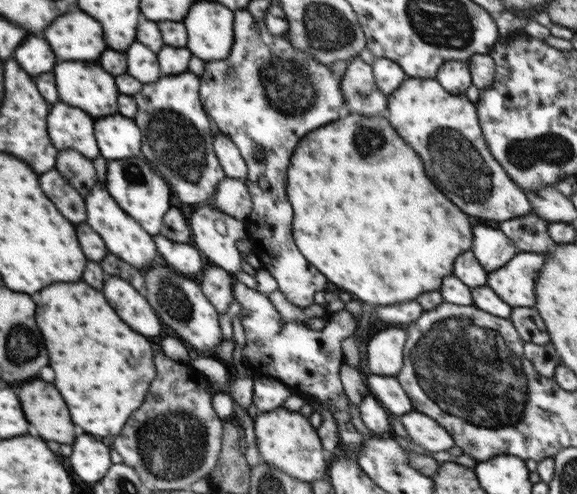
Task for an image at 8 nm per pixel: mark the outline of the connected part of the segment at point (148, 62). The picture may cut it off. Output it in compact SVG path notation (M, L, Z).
M133 43L127 51L127 73L133 75L135 79L143 81L143 85L146 83L155 83L161 78L162 70L161 65L158 62L158 54L155 55L149 47L141 45L141 43Z

